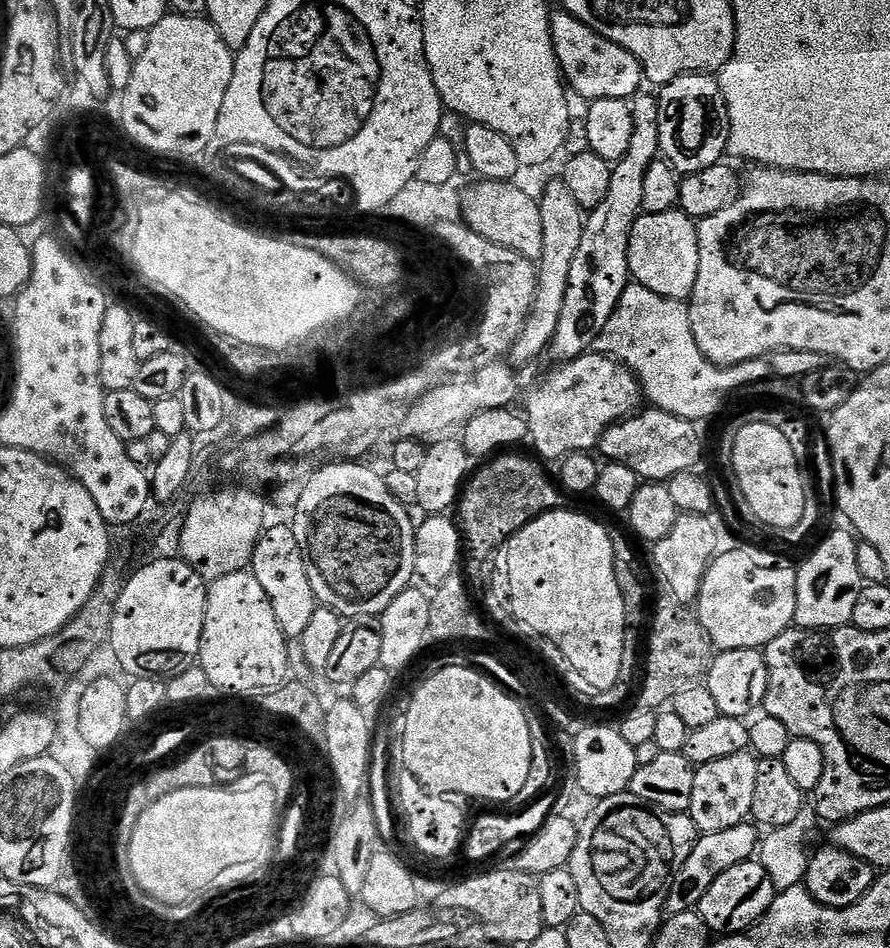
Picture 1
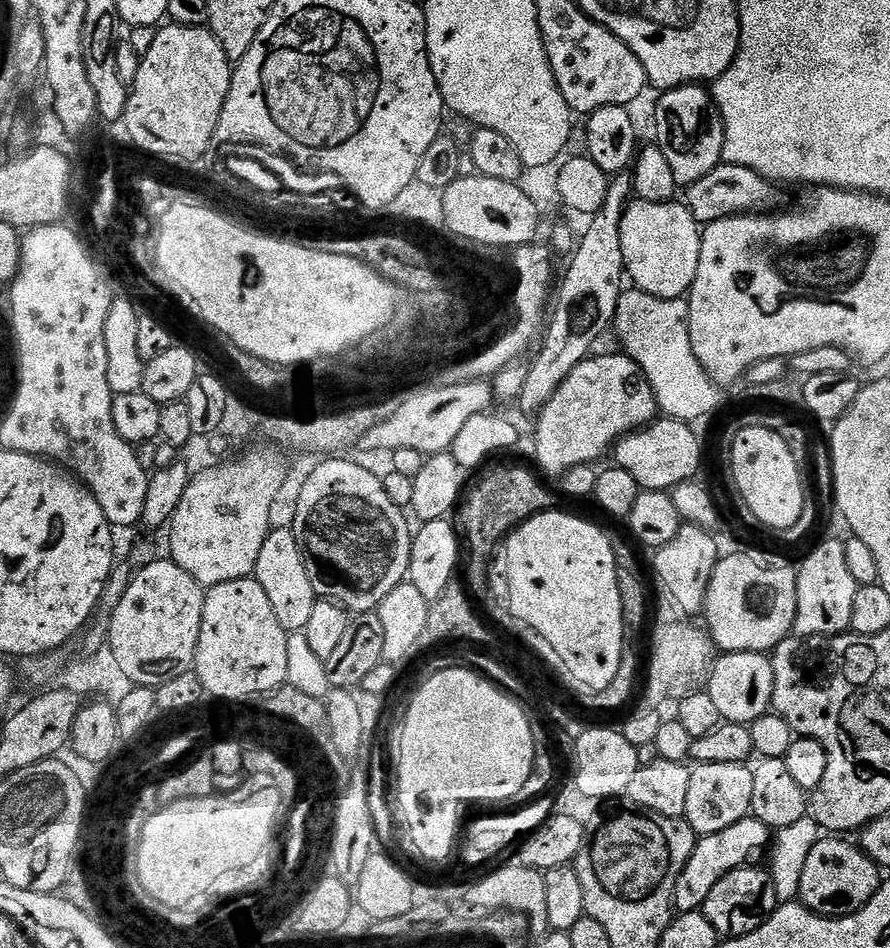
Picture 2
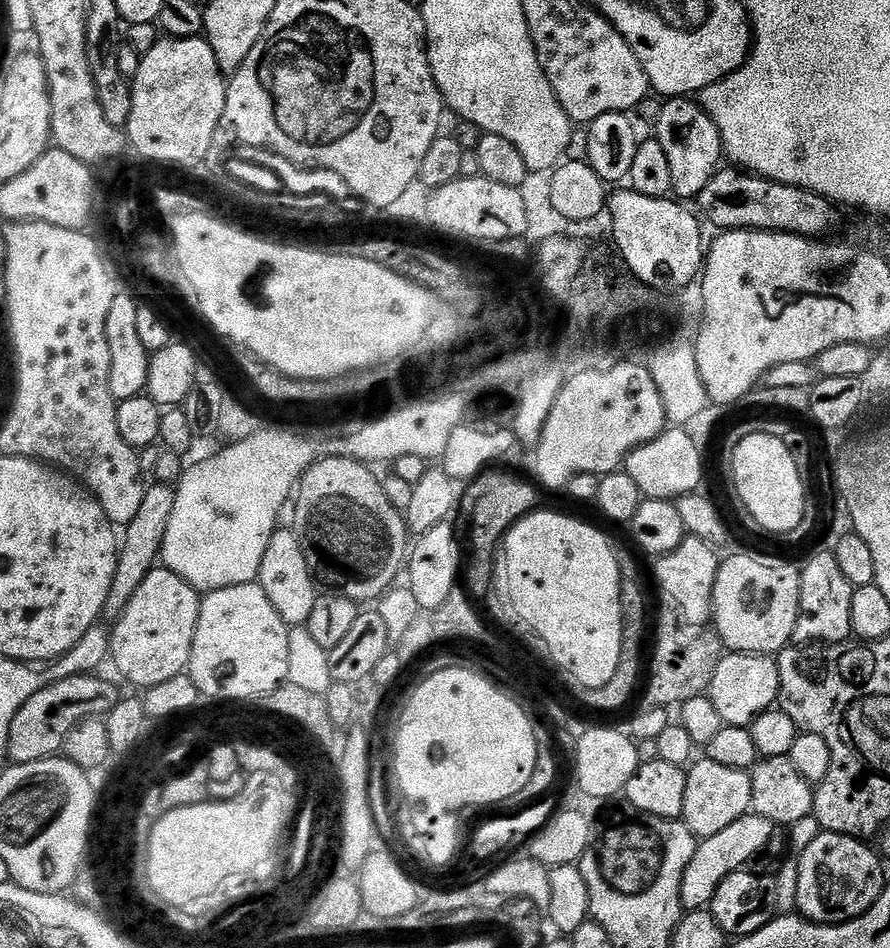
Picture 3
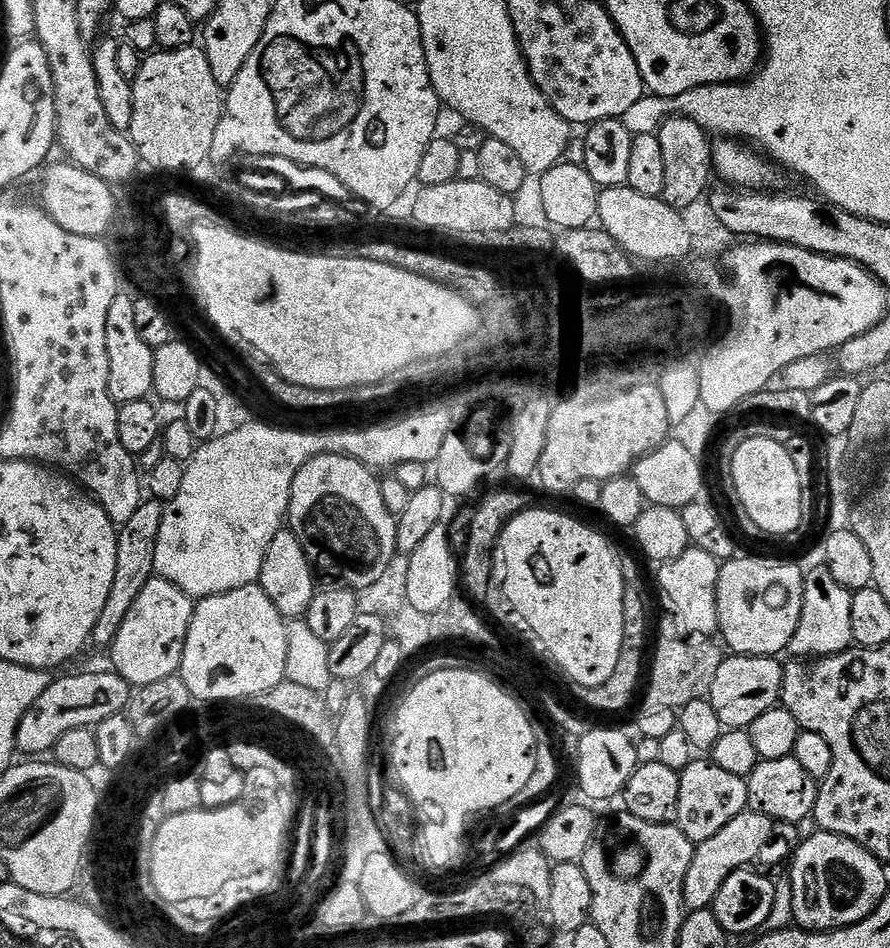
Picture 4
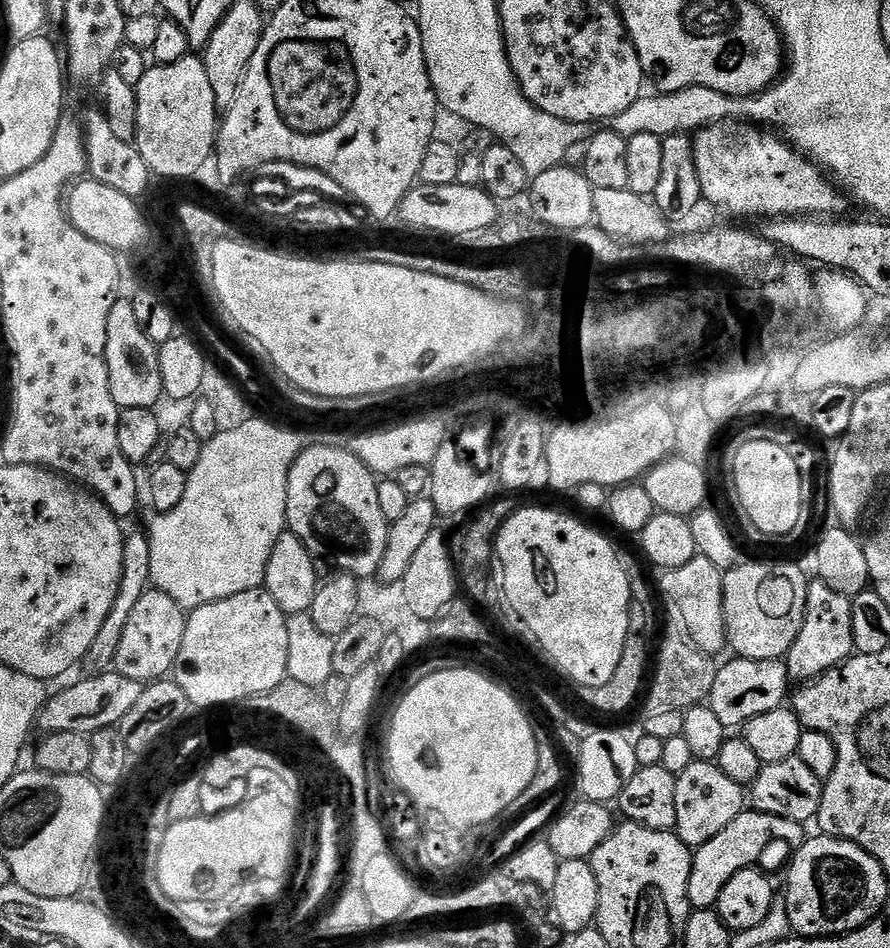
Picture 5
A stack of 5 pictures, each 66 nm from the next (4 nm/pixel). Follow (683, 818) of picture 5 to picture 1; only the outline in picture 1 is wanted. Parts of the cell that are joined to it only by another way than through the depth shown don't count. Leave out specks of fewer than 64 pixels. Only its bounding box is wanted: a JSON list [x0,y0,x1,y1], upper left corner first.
[687,751,758,834]

